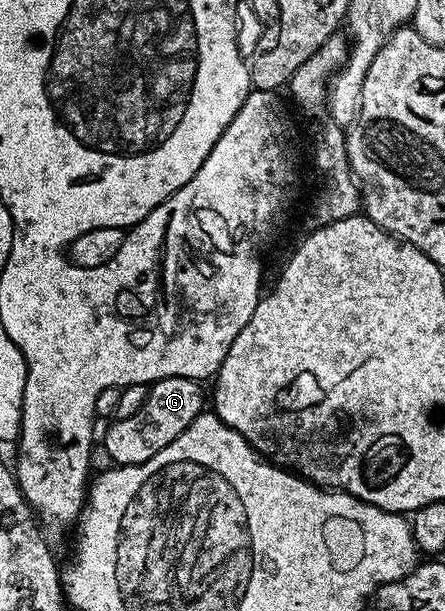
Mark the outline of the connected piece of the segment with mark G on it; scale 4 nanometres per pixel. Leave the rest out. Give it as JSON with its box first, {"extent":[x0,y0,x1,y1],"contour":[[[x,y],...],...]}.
{"extent":[101,377,208,465],"contour":[[[169,377],[153,382],[147,388],[144,407],[136,411],[136,415],[128,419],[119,421],[111,420],[106,429],[106,436],[101,438],[101,442],[108,449],[108,455],[111,456],[114,465],[139,465],[156,451],[164,451],[172,439],[176,439],[186,430],[202,412],[204,412],[205,403],[208,397],[202,394],[203,386],[197,381],[187,377]]]}

